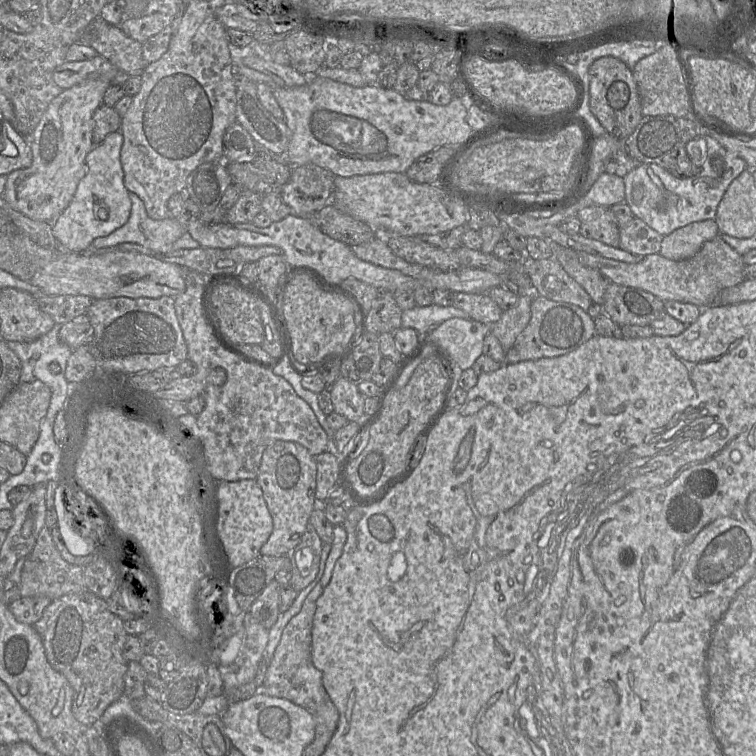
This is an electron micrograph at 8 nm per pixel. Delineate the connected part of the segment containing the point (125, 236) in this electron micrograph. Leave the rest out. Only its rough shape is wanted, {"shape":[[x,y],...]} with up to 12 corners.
{"shape":[[129,192],[129,220],[90,247],[135,243],[171,252],[187,232],[184,222],[153,220]]}

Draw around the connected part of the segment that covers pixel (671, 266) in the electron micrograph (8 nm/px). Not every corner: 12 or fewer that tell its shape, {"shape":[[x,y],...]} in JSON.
{"shape":[[720,235],[680,261],[626,263],[577,251],[609,282],[702,308],[745,280]]}

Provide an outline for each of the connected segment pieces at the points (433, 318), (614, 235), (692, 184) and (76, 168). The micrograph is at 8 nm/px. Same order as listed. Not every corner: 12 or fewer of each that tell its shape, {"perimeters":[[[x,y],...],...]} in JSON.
{"perimeters":[[[415,306],[404,310],[401,327],[421,340],[450,318],[470,318],[453,306]],[[610,207],[576,214],[580,233],[619,247],[620,228]],[[714,137],[697,139],[699,174],[656,163],[623,177],[625,202],[662,236],[716,219],[744,159]],[[86,80],[50,102],[31,166],[1,196],[53,223],[86,174],[94,112],[110,86]]]}

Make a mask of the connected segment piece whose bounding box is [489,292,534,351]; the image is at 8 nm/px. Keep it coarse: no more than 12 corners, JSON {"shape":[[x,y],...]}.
{"shape":[[519,295],[517,304],[489,326],[505,351],[530,321],[534,295]]}

